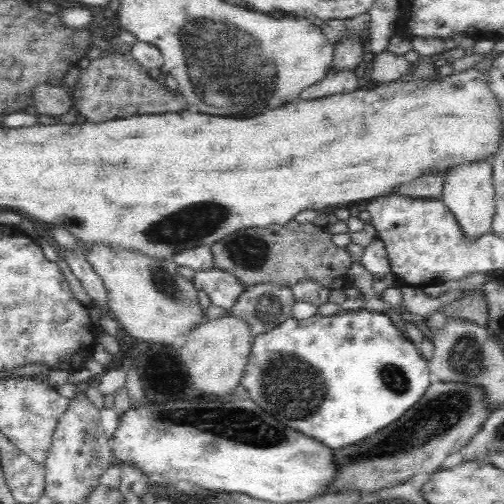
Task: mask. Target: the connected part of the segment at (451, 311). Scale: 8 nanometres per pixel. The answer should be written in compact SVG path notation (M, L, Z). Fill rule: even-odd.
M483 289L464 291L460 299L456 299L439 309L447 318L461 319L480 327L487 327L489 306Z

